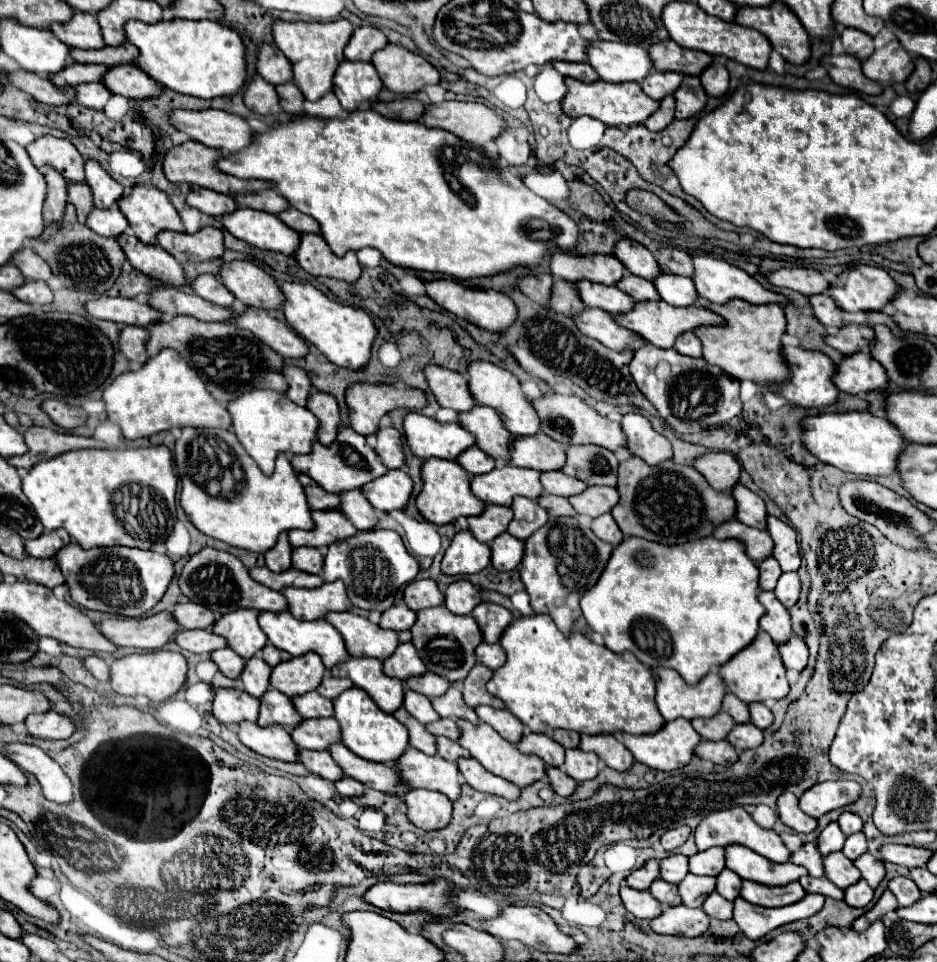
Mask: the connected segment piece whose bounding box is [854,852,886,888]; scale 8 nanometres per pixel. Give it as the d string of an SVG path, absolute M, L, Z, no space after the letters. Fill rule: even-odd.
M862 854L856 862L856 868L862 872L862 878L872 886L872 888L878 888L878 884L882 882L882 878L886 876L886 868L884 868L884 862L874 858L872 854Z

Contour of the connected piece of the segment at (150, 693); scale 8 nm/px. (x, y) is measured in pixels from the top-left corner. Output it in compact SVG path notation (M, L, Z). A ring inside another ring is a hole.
M166 650L146 652L146 654L130 654L130 656L114 660L110 668L112 668L110 684L116 694L122 694L122 696L144 694L152 702L164 702L170 696L174 696L184 686L186 674L188 674L186 658L178 652L166 652Z

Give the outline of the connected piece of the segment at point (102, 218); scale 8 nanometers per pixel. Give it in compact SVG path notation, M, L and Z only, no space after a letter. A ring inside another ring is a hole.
M96 208L88 216L88 228L104 238L118 238L120 234L126 232L128 220L124 218L124 214L118 208L116 210L98 210Z

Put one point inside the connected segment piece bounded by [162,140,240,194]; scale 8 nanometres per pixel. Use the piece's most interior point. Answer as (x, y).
(191, 162)

